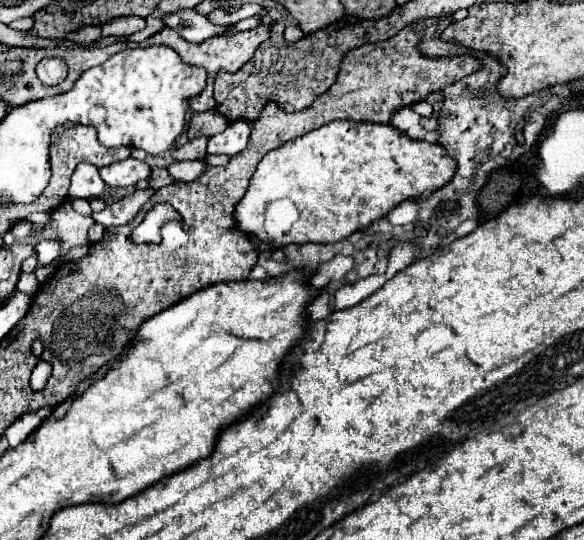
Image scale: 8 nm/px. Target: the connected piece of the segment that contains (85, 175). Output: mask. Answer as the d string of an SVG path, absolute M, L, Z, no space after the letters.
M82 162L76 166L74 174L72 174L72 184L70 184L70 192L68 196L70 198L98 198L106 192L108 186L104 186L104 180L100 178L98 174L98 168L88 164L88 162Z

